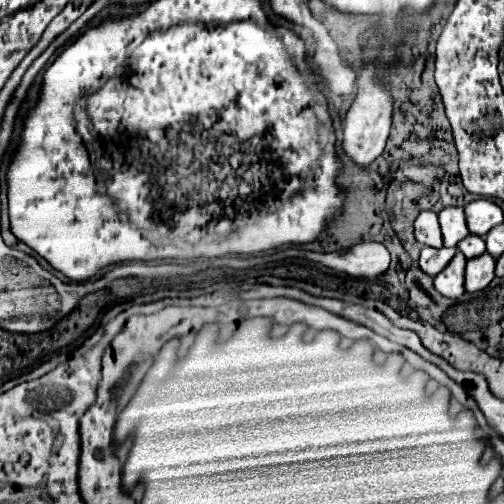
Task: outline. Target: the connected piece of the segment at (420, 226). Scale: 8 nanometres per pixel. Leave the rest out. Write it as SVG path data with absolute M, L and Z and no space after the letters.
M422 212L416 218L414 234L416 234L416 240L422 242L424 246L442 248L442 234L440 234L440 224L438 224L436 212Z

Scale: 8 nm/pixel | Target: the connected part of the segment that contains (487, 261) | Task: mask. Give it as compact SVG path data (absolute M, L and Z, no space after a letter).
M484 252L482 256L470 258L466 264L466 290L478 292L486 288L494 278L494 264L496 260L488 252Z

